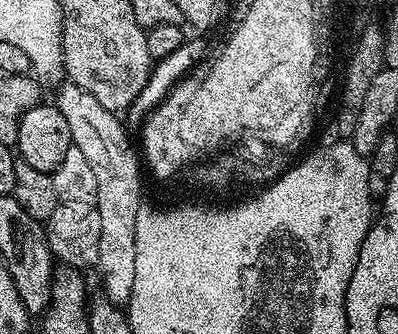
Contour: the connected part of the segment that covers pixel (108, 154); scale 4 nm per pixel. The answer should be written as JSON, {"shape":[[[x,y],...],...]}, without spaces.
{"shape":[[[71,80],[65,81],[65,86],[54,98],[54,105],[58,108],[58,112],[62,112],[62,116],[66,116],[66,124],[70,124],[72,144],[82,151],[82,156],[86,156],[86,161],[90,163],[94,177],[98,180],[95,206],[98,208],[98,216],[102,216],[102,241],[98,243],[98,273],[104,281],[103,297],[120,308],[128,303],[134,288],[134,224],[138,220],[138,212],[142,205],[140,199],[142,162],[138,157],[137,147],[135,145],[132,147],[123,124],[116,119],[119,117],[113,111],[102,108],[102,104],[98,104],[98,100],[94,100],[94,96],[90,96],[90,92],[86,92],[78,84],[74,84]]]}

